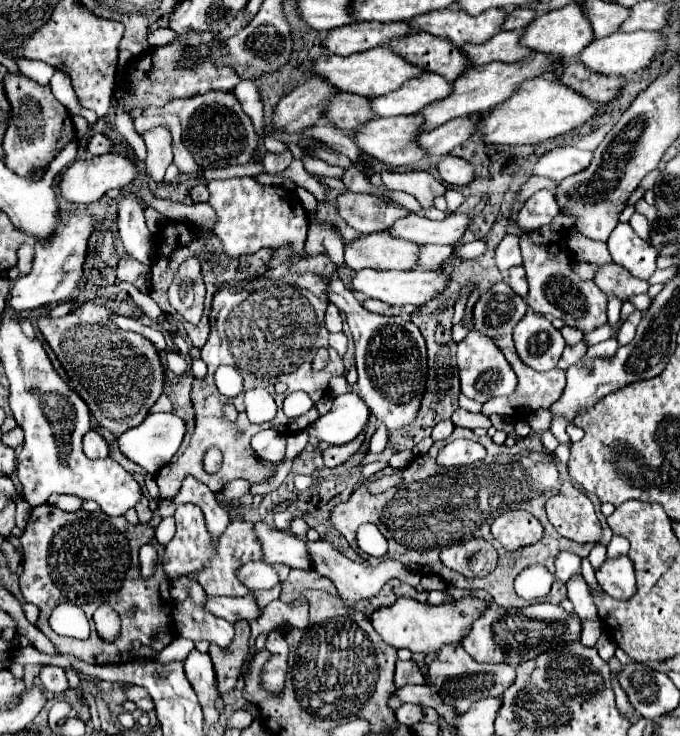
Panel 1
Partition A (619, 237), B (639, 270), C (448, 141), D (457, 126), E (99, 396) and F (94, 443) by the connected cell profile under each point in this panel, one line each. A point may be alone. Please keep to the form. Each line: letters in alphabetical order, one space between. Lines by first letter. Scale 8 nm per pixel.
A B
C D
E
F

